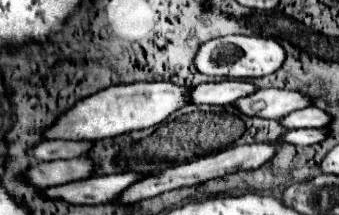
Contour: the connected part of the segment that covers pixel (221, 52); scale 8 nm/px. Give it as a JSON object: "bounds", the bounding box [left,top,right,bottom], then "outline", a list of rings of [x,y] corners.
{"bounds":[196,36,286,78],"outline":[[[224,36],[214,38],[200,46],[196,56],[196,68],[208,76],[224,76],[224,78],[258,78],[276,72],[286,60],[286,50],[276,38],[266,36]]]}

